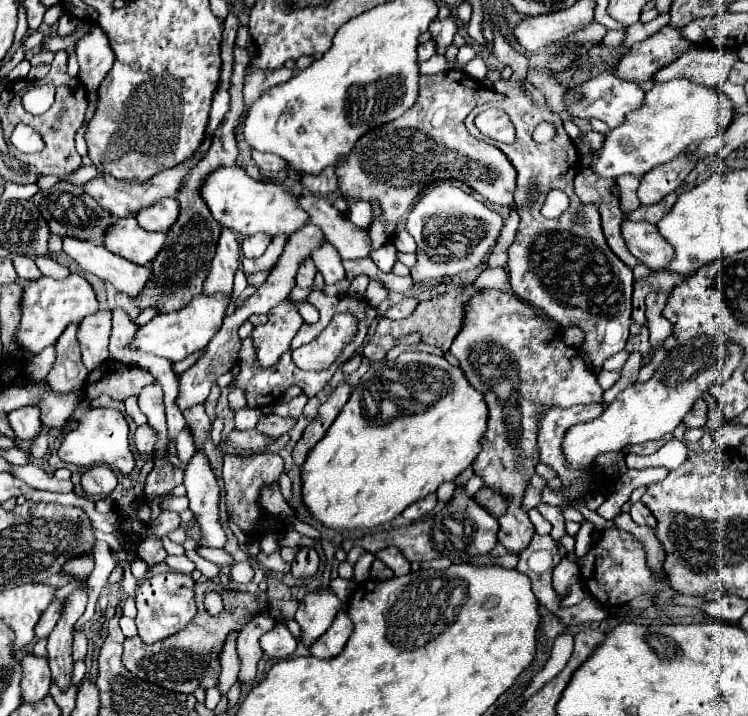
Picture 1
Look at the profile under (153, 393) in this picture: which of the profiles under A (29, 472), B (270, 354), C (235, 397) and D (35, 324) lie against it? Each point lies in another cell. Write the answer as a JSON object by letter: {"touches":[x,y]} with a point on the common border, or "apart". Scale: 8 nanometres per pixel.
{"A":"apart","B":"apart","C":"apart","D":"apart"}

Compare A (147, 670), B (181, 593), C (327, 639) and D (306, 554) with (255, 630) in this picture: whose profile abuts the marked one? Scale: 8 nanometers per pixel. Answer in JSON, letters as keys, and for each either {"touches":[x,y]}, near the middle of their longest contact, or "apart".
{"A":{"touches":[251,618]},"B":"apart","C":"apart","D":"apart"}

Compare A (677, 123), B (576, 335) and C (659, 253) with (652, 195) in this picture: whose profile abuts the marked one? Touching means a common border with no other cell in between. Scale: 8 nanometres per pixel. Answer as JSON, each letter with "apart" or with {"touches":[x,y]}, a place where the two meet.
{"A":{"touches":[663,163]},"B":"apart","C":"apart"}

